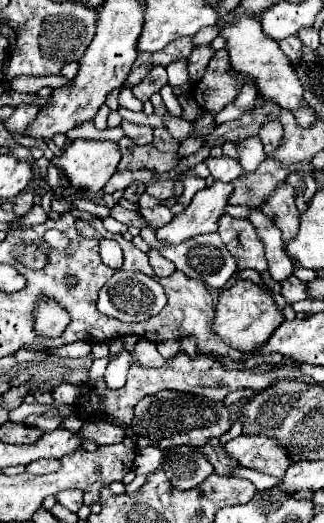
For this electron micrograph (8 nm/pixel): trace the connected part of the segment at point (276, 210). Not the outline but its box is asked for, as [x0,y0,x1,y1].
[261,184,299,242]

